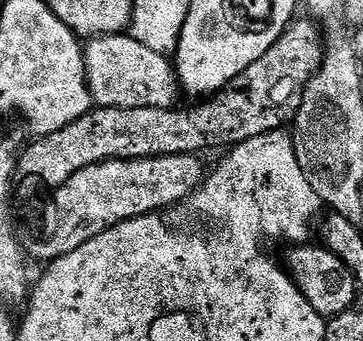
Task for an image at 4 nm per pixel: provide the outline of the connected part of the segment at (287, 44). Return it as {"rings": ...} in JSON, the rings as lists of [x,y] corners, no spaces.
{"rings":[[[295,18],[276,38],[264,58],[256,58],[222,91],[203,99],[195,108],[99,108],[85,112],[76,122],[47,136],[37,137],[21,149],[17,175],[38,179],[46,190],[58,189],[77,171],[105,160],[149,156],[203,154],[209,148],[229,149],[257,136],[279,131],[293,121],[306,83],[322,65],[324,40],[315,21]]]}

